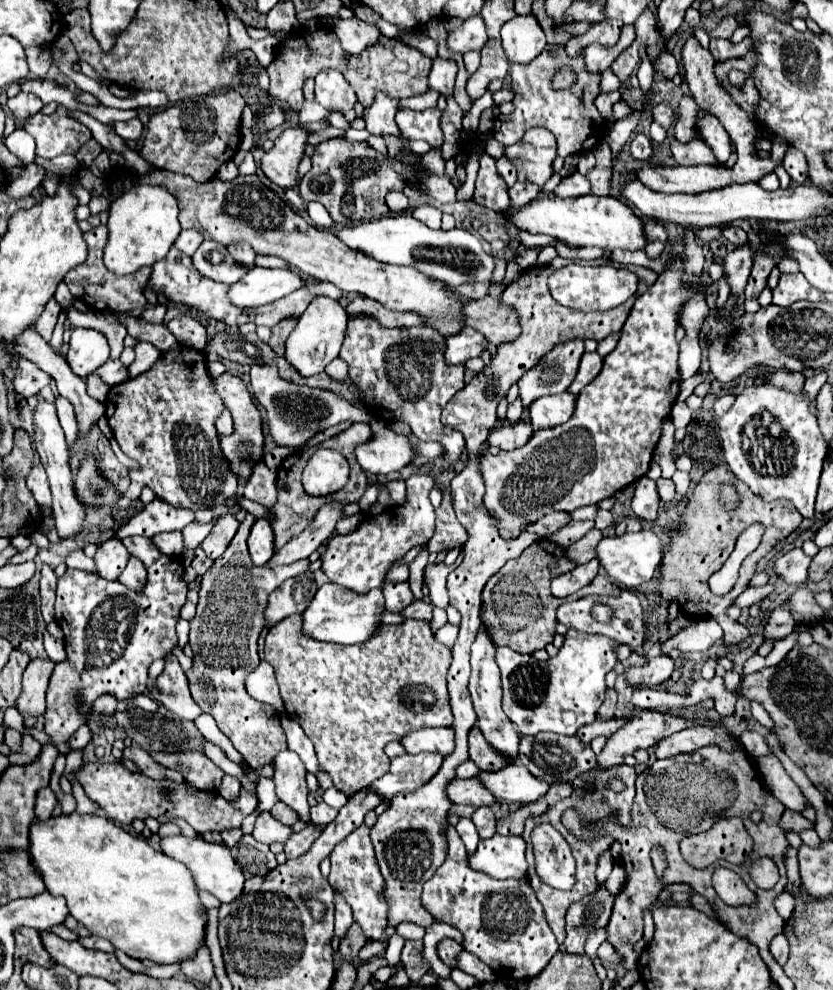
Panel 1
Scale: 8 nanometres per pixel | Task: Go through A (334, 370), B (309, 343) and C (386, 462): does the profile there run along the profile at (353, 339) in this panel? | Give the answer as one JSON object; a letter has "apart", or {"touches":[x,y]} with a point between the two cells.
{"A":{"touches":[346,365]},"B":{"touches":[344,337]},"C":{"touches":[380,417]}}

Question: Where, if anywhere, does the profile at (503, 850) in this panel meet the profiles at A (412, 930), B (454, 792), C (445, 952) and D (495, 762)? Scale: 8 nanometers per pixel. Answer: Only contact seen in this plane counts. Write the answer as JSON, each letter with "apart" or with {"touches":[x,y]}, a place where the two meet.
{"A":"apart","B":"apart","C":"apart","D":"apart"}

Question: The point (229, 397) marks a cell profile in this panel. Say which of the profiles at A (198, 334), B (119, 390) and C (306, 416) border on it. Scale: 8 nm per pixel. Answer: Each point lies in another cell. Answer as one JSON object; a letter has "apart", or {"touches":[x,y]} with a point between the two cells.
{"A":"apart","B":{"touches":[227,460]},"C":{"touches":[252,394]}}

